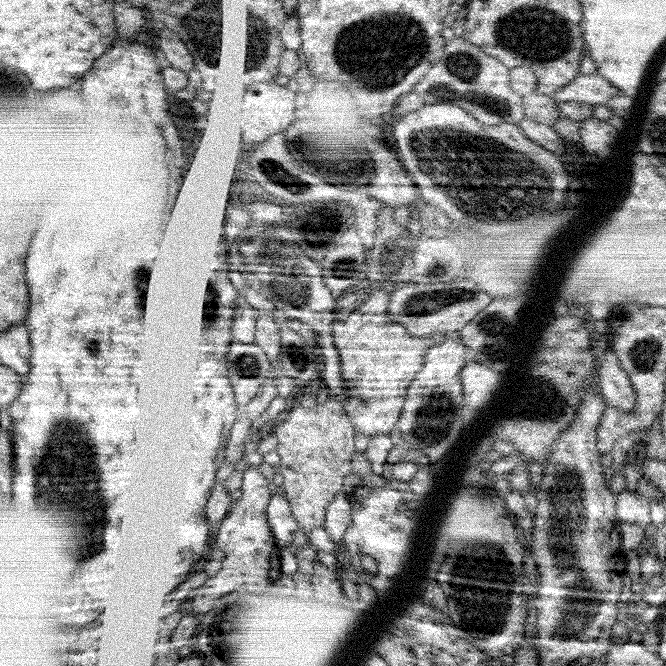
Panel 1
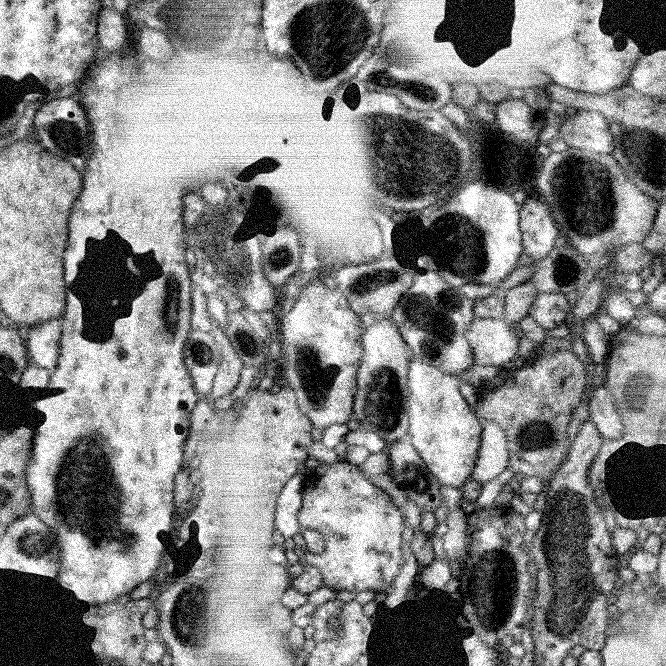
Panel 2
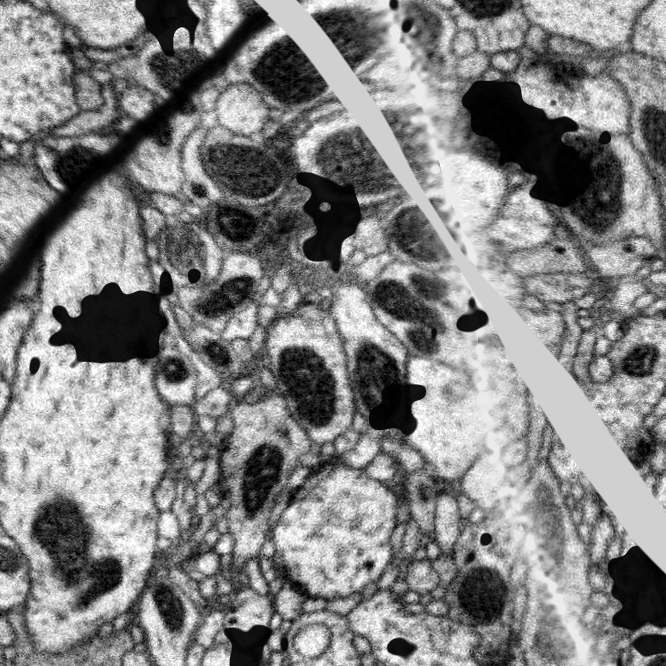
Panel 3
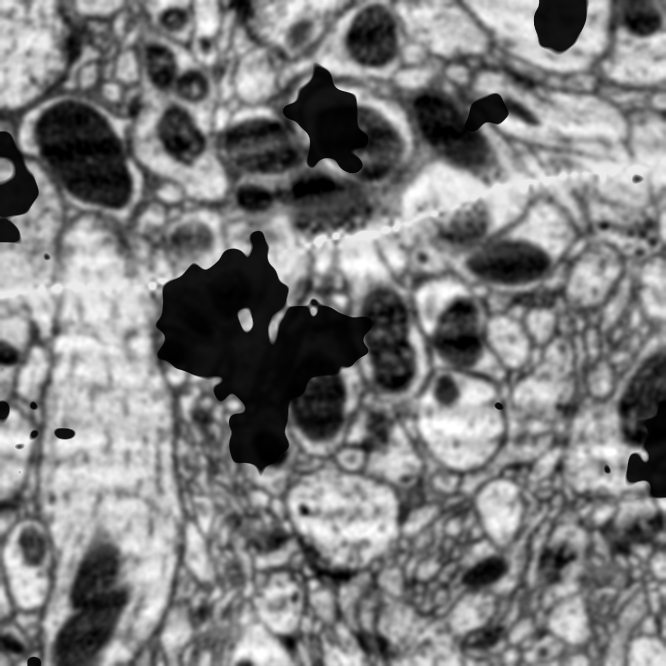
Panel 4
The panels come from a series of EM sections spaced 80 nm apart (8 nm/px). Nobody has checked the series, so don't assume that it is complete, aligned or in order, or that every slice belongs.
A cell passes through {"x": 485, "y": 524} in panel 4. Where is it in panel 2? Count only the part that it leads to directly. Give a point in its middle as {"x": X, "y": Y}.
{"x": 493, "y": 458}

